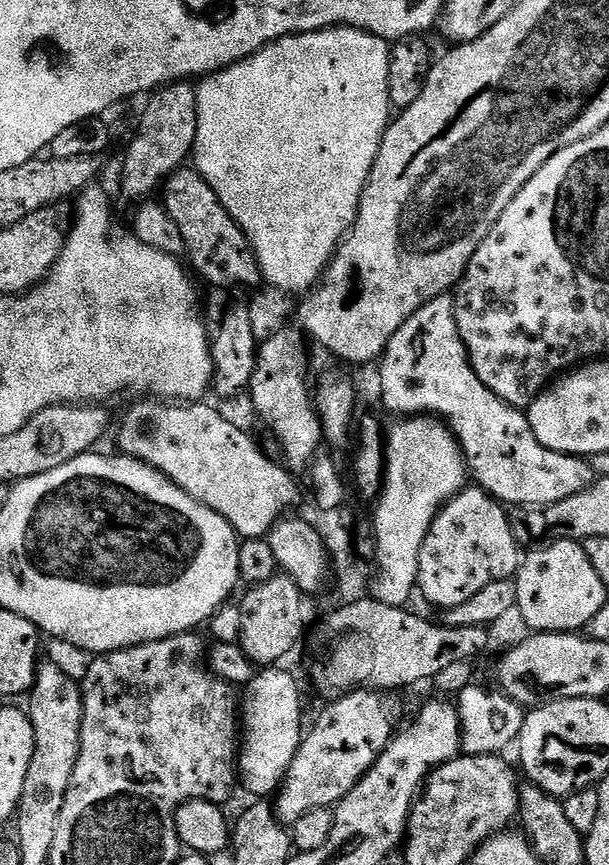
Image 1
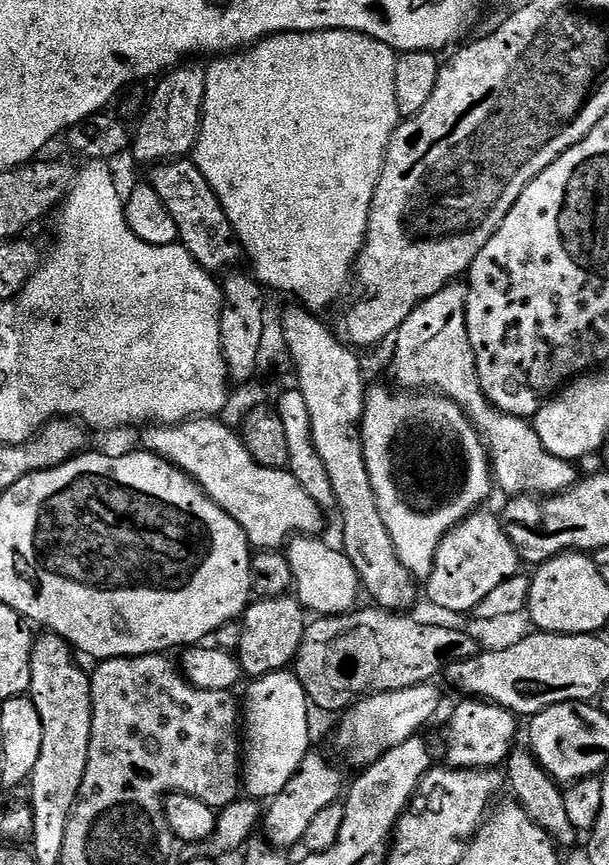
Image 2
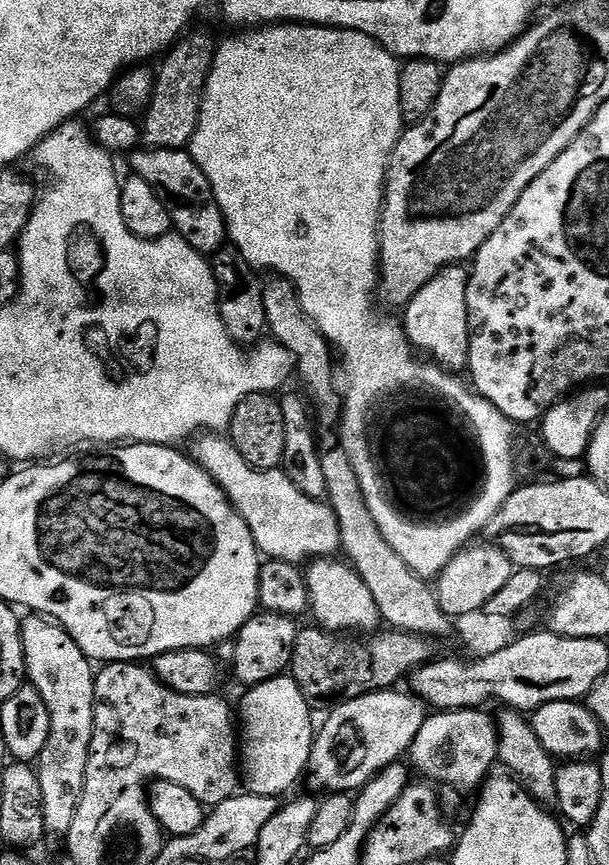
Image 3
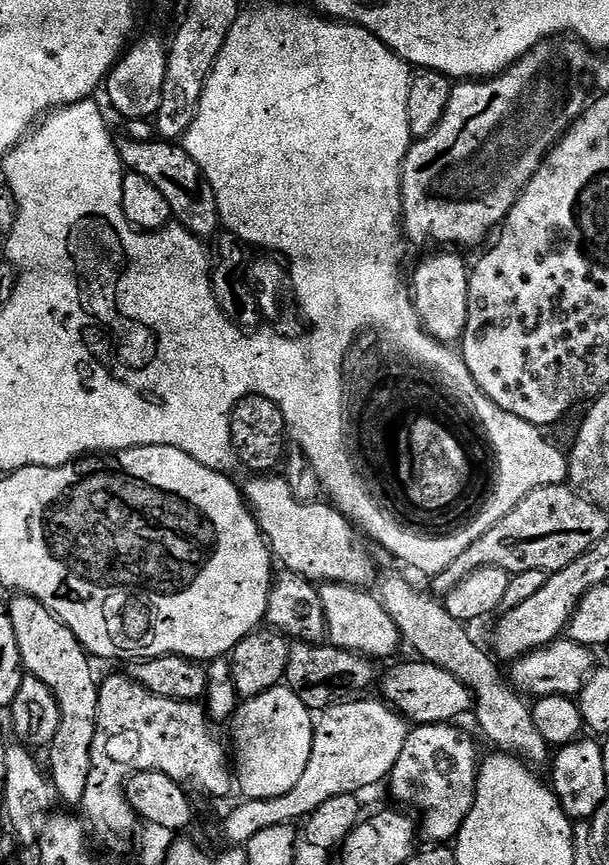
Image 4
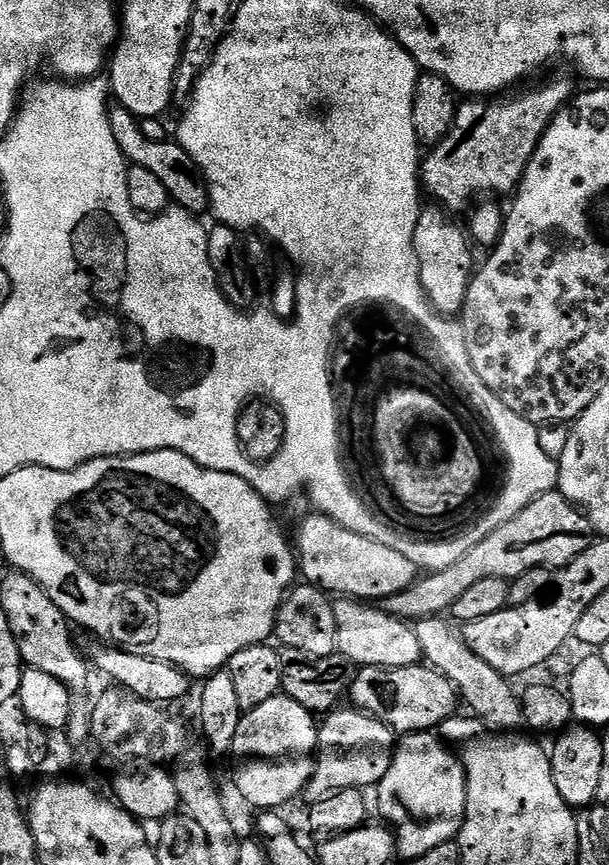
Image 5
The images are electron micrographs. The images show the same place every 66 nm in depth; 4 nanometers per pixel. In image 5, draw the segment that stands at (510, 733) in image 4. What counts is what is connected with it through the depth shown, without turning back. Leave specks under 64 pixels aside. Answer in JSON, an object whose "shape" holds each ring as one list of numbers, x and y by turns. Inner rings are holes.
{"shape":[[443,617,426,618,415,623,425,661,455,685,461,699,470,706,469,711,489,729,496,732,517,731,517,727,524,724,524,707,521,697,510,686,511,681,474,654,451,626,454,627]]}

